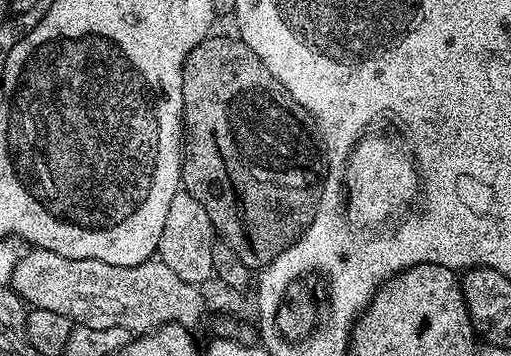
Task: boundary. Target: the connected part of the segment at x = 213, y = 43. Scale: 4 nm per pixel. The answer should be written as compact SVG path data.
M208 36L204 42L197 44L193 52L187 54L187 59L183 65L183 83L181 92L183 93L183 172L181 175L182 189L195 200L201 200L201 208L209 212L209 220L215 225L216 235L222 241L227 242L237 256L247 266L252 268L262 268L267 266L274 258L281 256L287 247L303 233L303 229L315 219L315 209L319 203L319 191L321 189L321 175L325 170L325 158L321 153L321 135L315 125L314 118L286 88L277 81L261 64L259 57L253 51L240 42L238 37L215 38Z

